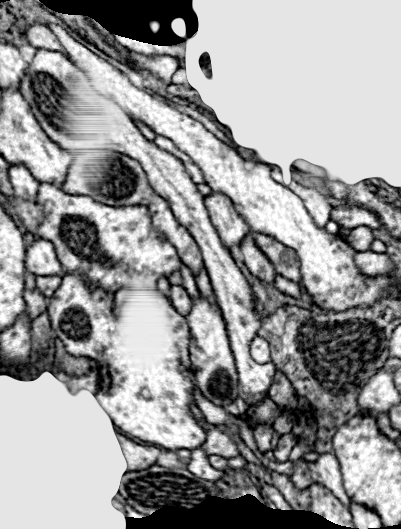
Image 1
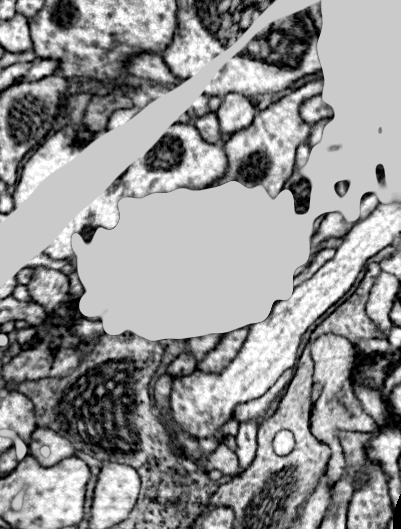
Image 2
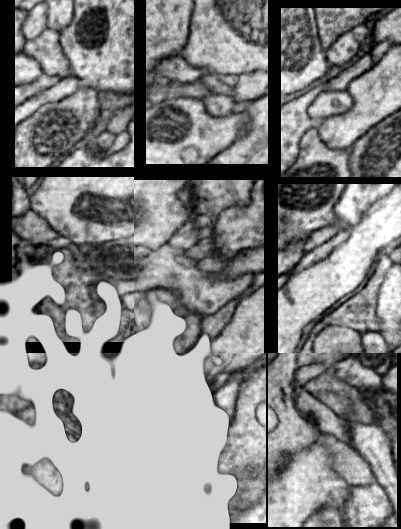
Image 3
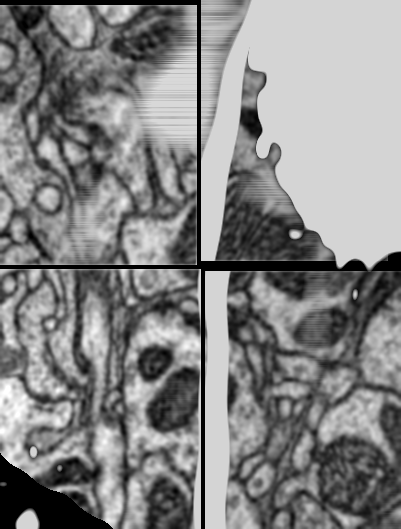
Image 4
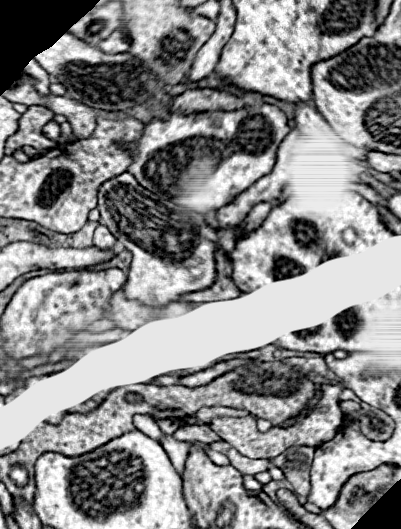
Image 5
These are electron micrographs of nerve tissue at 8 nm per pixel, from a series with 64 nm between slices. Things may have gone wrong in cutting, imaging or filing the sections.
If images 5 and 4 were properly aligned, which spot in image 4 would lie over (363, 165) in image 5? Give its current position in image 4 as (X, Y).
(296, 438)

